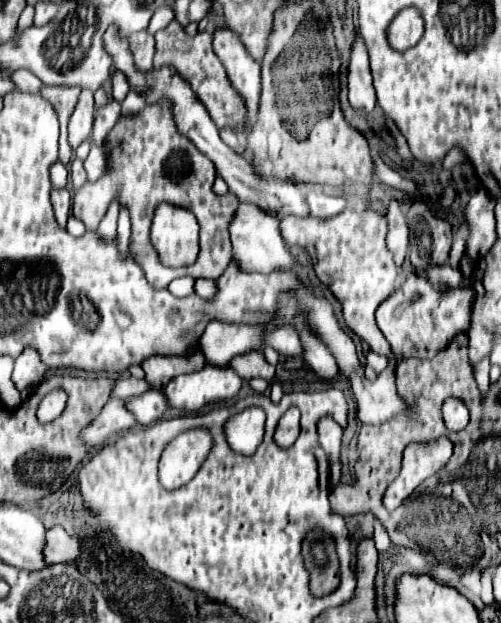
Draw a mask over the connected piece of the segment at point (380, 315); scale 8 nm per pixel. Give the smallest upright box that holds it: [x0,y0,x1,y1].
[375,274,473,360]

